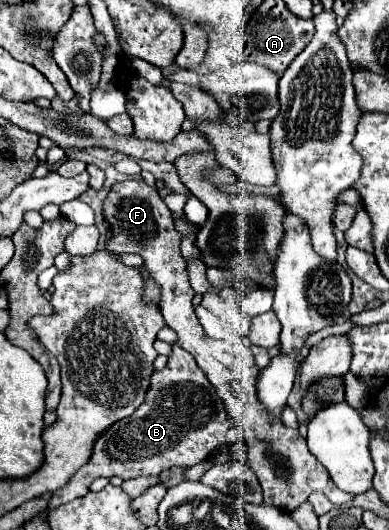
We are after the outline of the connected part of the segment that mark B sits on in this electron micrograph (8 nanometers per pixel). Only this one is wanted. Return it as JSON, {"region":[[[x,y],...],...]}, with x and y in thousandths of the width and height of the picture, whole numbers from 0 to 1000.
{"region":[[[450,649],[429,691],[409,702],[393,702],[388,728],[357,774],[260,819],[260,826],[244,834],[234,868],[208,879],[157,925],[136,932],[126,962],[219,936],[229,928],[229,913],[244,902],[311,898],[326,906],[352,898],[409,898],[440,879],[501,879],[527,868],[548,845],[568,838],[604,838],[614,830],[625,830],[620,811],[578,777],[573,758],[558,751],[501,675]]]}

